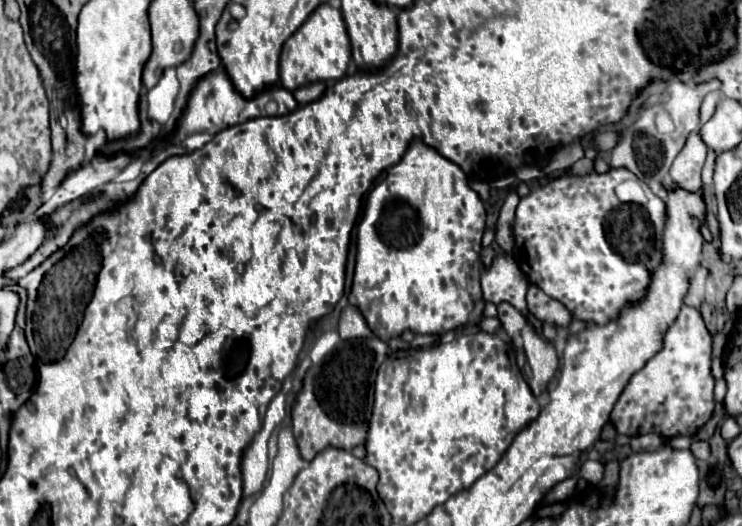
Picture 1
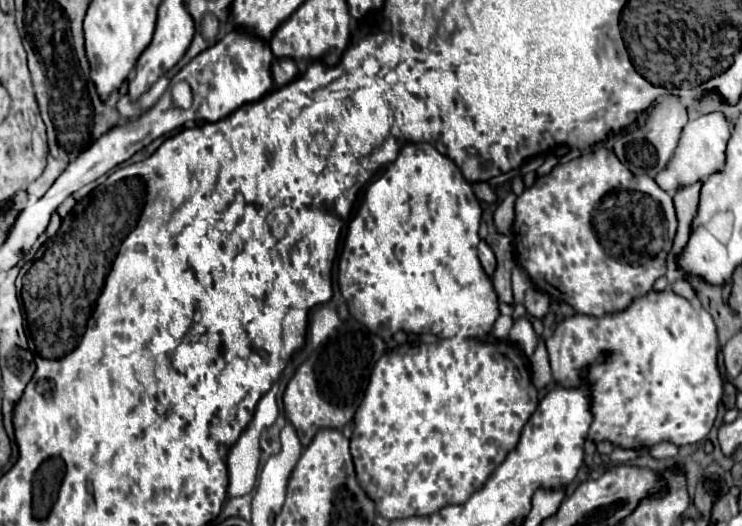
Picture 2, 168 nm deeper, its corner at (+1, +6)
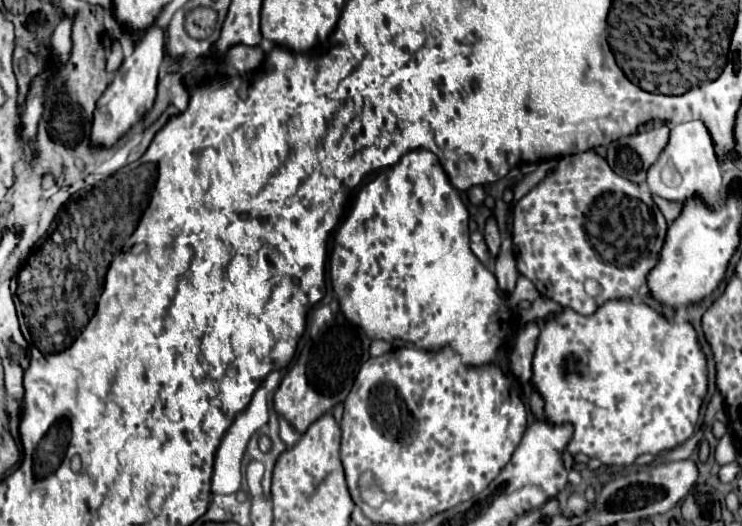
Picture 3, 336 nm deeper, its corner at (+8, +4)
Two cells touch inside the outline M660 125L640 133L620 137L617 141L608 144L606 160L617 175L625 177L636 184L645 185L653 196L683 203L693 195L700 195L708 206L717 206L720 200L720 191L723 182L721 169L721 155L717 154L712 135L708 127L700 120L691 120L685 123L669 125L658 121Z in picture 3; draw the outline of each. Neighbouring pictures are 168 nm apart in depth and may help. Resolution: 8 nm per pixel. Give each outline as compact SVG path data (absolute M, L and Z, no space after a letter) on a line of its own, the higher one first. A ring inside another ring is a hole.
M700 120L671 125L668 144L658 160L648 168L646 189L653 196L683 203L693 195L700 195L708 206L717 206L723 182L721 155L717 154L708 127Z
M658 121L660 125L640 133L620 137L608 144L606 160L617 175L636 184L646 185L648 168L658 160L668 144L671 125Z

